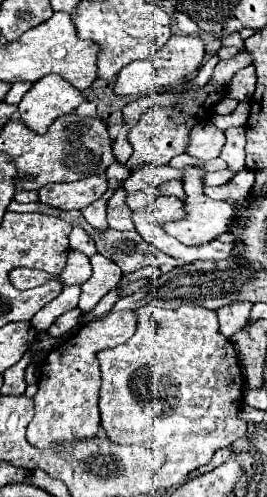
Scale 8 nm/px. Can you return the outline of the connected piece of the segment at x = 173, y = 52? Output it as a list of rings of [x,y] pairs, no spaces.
[[[174,35],[170,41],[152,53],[150,57],[130,63],[120,69],[118,81],[114,83],[114,93],[116,95],[152,95],[164,91],[168,85],[176,85],[182,79],[188,79],[190,75],[196,73],[196,69],[202,65],[204,59],[204,41],[198,37],[190,35]]]

